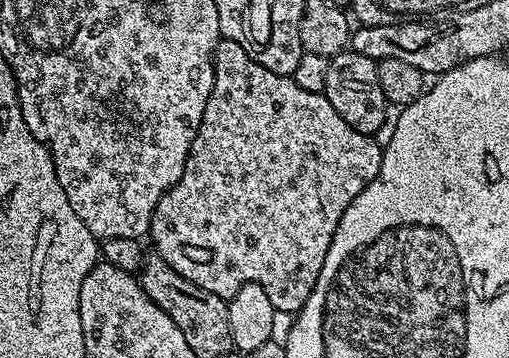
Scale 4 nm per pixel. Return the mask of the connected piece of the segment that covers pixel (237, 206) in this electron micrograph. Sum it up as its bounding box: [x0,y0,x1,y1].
[148,38,383,313]

